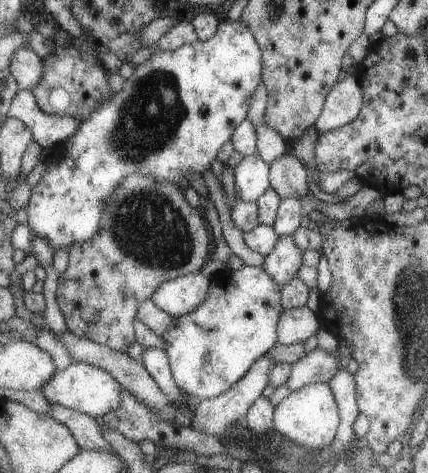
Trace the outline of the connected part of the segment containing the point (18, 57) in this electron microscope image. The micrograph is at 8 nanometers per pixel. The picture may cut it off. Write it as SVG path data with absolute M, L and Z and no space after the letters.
M20 48L12 58L12 72L22 89L35 90L44 78L44 59L36 50Z

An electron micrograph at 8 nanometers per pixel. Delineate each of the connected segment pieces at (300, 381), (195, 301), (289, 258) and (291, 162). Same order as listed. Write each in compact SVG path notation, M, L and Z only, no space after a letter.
M316 347L293 363L290 378L287 380L288 388L294 391L308 383L328 382L339 370L339 364L338 354Z
M200 272L188 273L163 283L151 299L173 317L184 316L200 307L210 290L211 279Z
M288 236L278 238L272 252L265 256L262 268L281 288L294 279L302 264L302 252Z
M282 154L269 164L269 184L282 198L302 198L311 194L303 162L291 154Z

